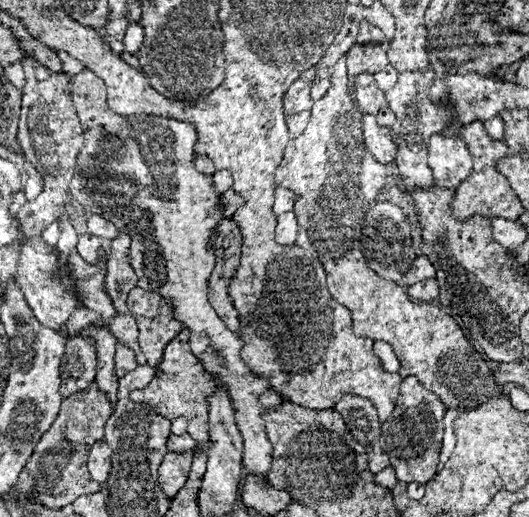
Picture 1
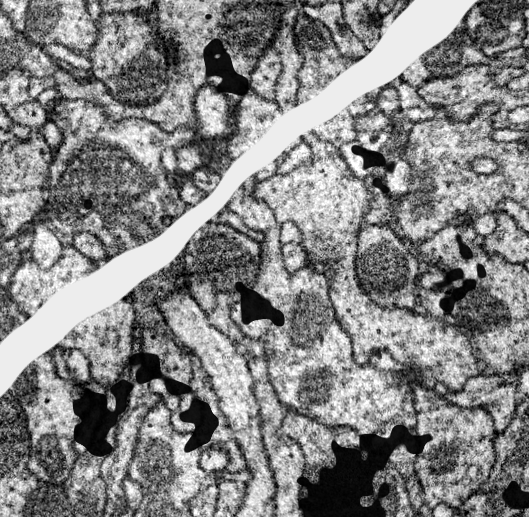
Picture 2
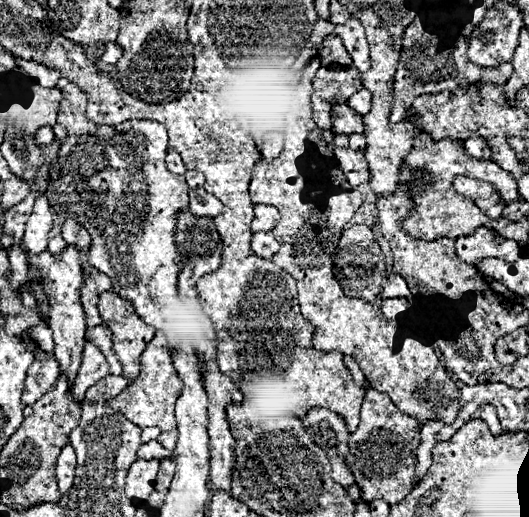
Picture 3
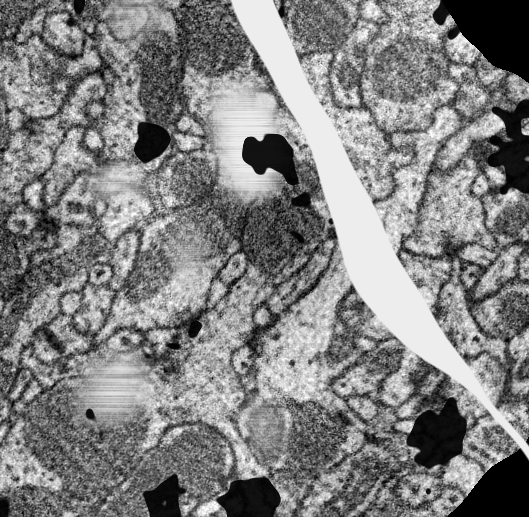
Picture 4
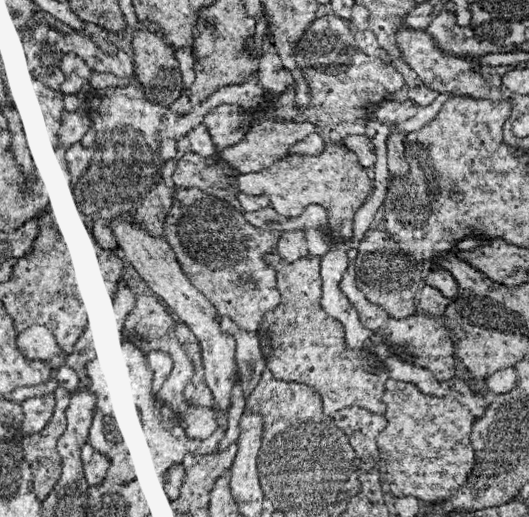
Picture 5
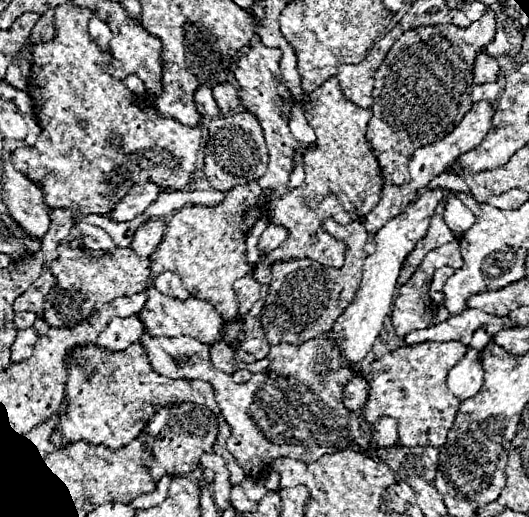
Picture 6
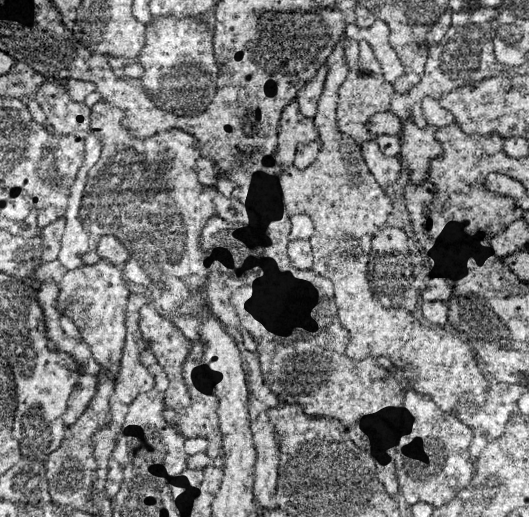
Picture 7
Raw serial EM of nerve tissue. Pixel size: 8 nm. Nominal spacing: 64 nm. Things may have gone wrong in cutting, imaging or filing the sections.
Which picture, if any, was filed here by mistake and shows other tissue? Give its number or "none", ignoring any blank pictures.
none

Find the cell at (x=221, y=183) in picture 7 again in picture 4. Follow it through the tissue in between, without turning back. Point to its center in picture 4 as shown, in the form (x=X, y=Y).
(x=242, y=359)

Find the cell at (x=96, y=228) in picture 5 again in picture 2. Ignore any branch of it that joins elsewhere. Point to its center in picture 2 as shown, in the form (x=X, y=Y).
(x=89, y=244)

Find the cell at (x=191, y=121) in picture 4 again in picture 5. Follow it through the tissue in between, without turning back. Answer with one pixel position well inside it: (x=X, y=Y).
(x=433, y=302)

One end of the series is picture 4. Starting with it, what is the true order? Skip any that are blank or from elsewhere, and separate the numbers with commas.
4, 1, 3, 7, 2, 6, 5

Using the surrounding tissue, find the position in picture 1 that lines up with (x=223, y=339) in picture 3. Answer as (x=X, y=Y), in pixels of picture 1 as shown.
(x=250, y=333)

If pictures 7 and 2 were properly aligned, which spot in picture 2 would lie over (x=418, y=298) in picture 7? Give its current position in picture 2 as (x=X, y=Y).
(x=413, y=289)

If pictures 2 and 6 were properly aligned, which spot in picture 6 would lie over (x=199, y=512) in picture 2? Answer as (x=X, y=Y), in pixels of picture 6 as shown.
(x=517, y=199)

